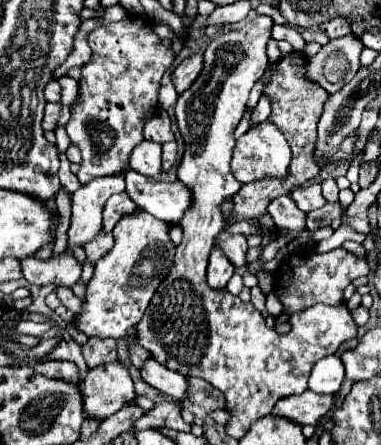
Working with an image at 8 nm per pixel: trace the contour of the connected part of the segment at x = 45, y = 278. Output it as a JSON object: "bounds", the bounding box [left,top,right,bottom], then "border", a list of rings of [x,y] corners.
{"bounds":[22,252,82,288],"border":[[[64,252],[44,262],[36,258],[26,258],[22,260],[22,272],[24,272],[24,278],[36,286],[56,284],[56,286],[72,288],[80,280],[82,266],[76,262],[74,256],[66,256]]]}

